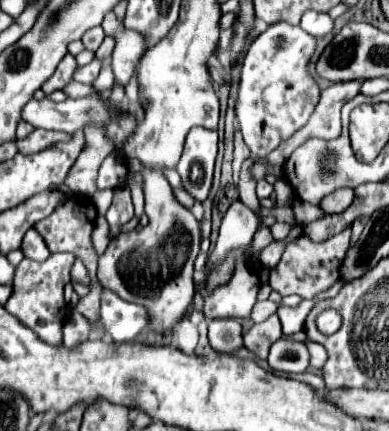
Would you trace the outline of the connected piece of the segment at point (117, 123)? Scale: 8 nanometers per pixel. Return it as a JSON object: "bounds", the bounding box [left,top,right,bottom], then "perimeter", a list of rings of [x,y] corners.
{"bounds":[23,93,137,151],"perimeter":[[[91,93],[87,97],[81,97],[81,99],[65,99],[63,103],[55,103],[55,101],[49,101],[49,99],[43,99],[43,101],[33,99],[25,105],[23,119],[27,123],[31,123],[33,127],[65,131],[69,135],[73,135],[73,131],[83,129],[85,125],[103,125],[107,129],[107,139],[115,145],[115,151],[121,151],[121,147],[125,145],[125,139],[129,135],[133,135],[133,131],[137,127],[137,119],[131,111],[115,107],[109,99],[103,99],[101,93]]]}

